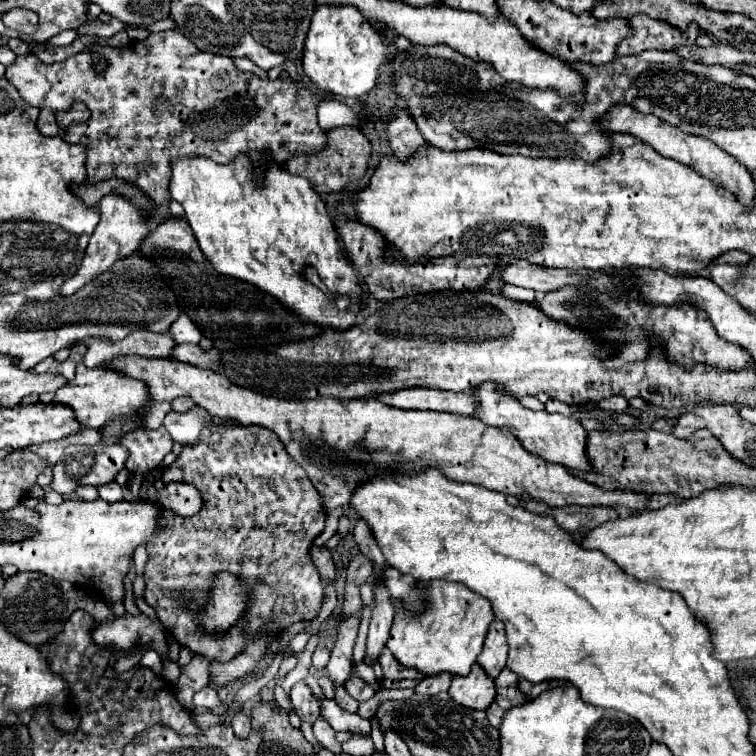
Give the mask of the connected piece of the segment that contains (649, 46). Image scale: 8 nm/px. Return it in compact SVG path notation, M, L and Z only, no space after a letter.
M633 16L629 20L631 28L633 28L633 36L627 38L627 42L621 42L617 48L619 56L627 56L627 54L641 54L645 50L677 50L681 46L693 46L697 36L699 36L699 28L695 28L695 24L691 24L691 28L687 28L687 32L675 32L675 28L671 28L669 24L663 24L661 20L651 20L649 16Z

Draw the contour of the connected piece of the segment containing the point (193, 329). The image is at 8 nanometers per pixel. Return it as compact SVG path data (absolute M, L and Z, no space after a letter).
M181 314L179 320L171 326L169 334L173 336L175 342L191 342L191 344L199 344L201 340L201 332L199 328L189 320L189 316Z

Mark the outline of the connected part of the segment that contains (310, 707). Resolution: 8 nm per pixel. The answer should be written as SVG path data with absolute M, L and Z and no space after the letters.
M297 682L291 688L291 704L293 704L293 710L299 714L299 718L309 724L313 724L321 714L319 702L315 700L311 688L305 682Z

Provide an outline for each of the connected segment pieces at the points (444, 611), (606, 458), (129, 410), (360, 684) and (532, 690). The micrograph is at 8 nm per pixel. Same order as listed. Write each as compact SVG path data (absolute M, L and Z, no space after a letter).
M433 580L431 584L423 584L423 588L427 588L427 600L431 600L431 608L427 608L419 620L407 620L407 616L399 612L399 604L395 604L397 612L387 648L401 666L415 668L425 676L441 672L449 672L451 676L467 676L481 654L487 628L493 622L491 604L487 604L483 596L455 582Z
M627 430L627 432L589 432L589 442L587 442L587 456L591 460L593 472L575 472L579 478L585 478L587 482L593 482L605 490L613 490L615 486L619 490L629 490L637 494L671 494L679 498L691 498L701 494L707 488L717 488L721 484L735 484L735 458L719 444L719 440L707 432L707 430L697 430L691 438L681 440L675 438L673 434L657 432L657 430Z
M77 364L75 378L55 392L55 402L69 406L75 414L75 420L81 426L89 428L99 428L107 420L113 420L117 416L141 416L145 428L159 428L163 424L163 418L171 412L169 402L155 404L151 402L151 398L147 398L147 386L141 380L115 374L113 370L107 370L103 366L87 368L85 364Z
M351 672L349 680L345 682L345 690L347 690L355 700L359 700L359 702L369 700L369 698L375 696L375 690L373 690L369 684L365 684L355 672Z
M519 680L519 690L531 700L531 698L537 698L541 692L549 690L551 688L551 682L541 682L541 684L531 684L529 680Z

